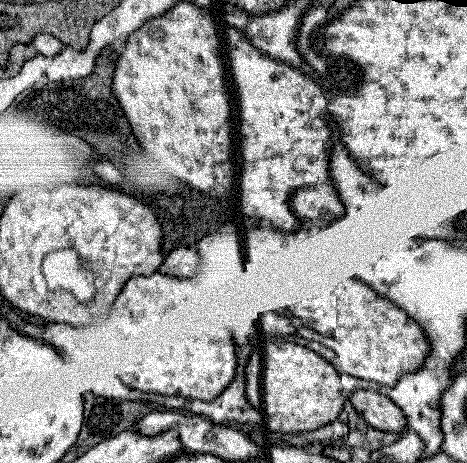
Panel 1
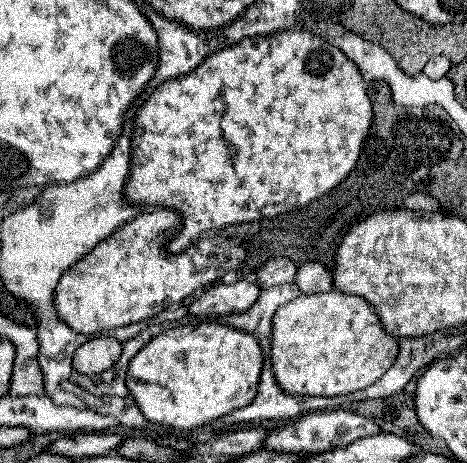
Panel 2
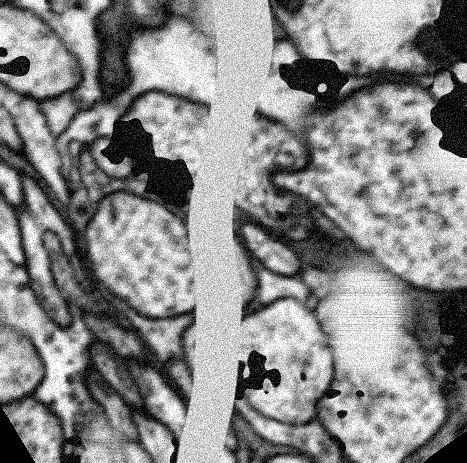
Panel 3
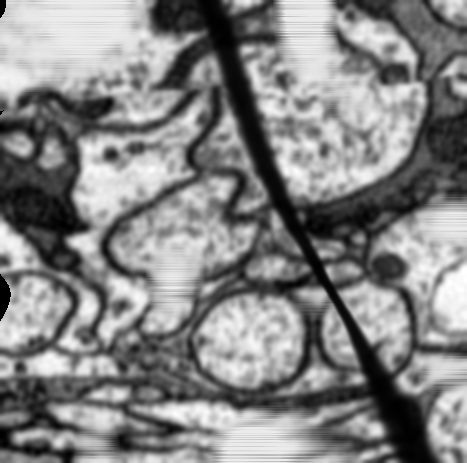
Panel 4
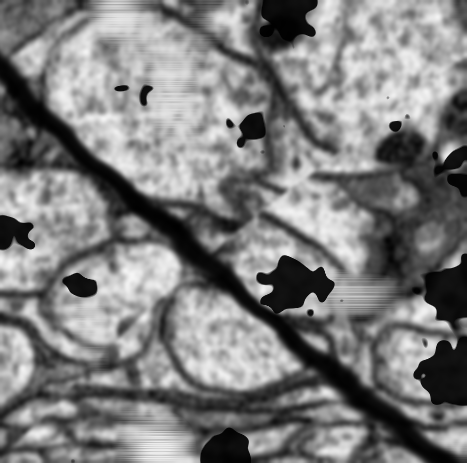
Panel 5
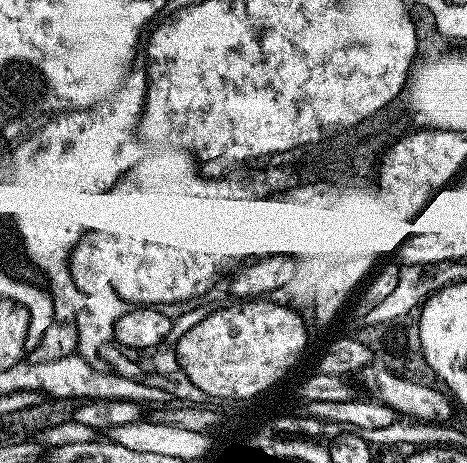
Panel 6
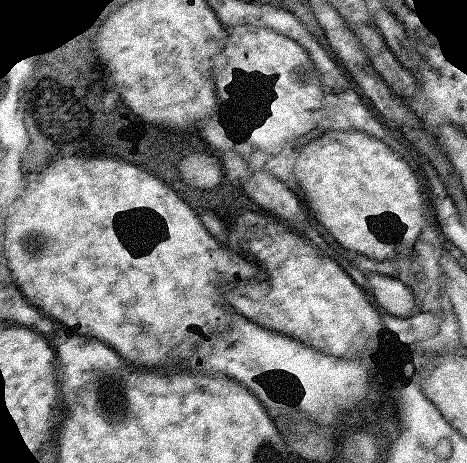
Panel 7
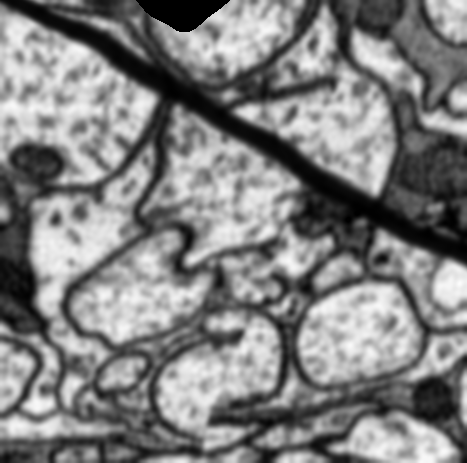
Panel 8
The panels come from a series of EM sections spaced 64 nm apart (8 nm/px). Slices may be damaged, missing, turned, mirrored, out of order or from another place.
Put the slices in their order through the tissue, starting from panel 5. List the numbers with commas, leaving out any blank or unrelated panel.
5, 7, 3, 2, 6, 1, 8, 4

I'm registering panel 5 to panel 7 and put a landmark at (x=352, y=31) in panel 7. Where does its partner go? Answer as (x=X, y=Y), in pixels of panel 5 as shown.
(x=90, y=422)

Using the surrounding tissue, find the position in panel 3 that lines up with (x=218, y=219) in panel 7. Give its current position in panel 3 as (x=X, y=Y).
(x=328, y=235)

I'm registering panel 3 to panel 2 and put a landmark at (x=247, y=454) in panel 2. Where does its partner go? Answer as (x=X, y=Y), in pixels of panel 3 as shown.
(x=102, y=335)

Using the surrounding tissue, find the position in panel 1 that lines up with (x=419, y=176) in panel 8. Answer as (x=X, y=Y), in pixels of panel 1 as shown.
(x=98, y=118)

